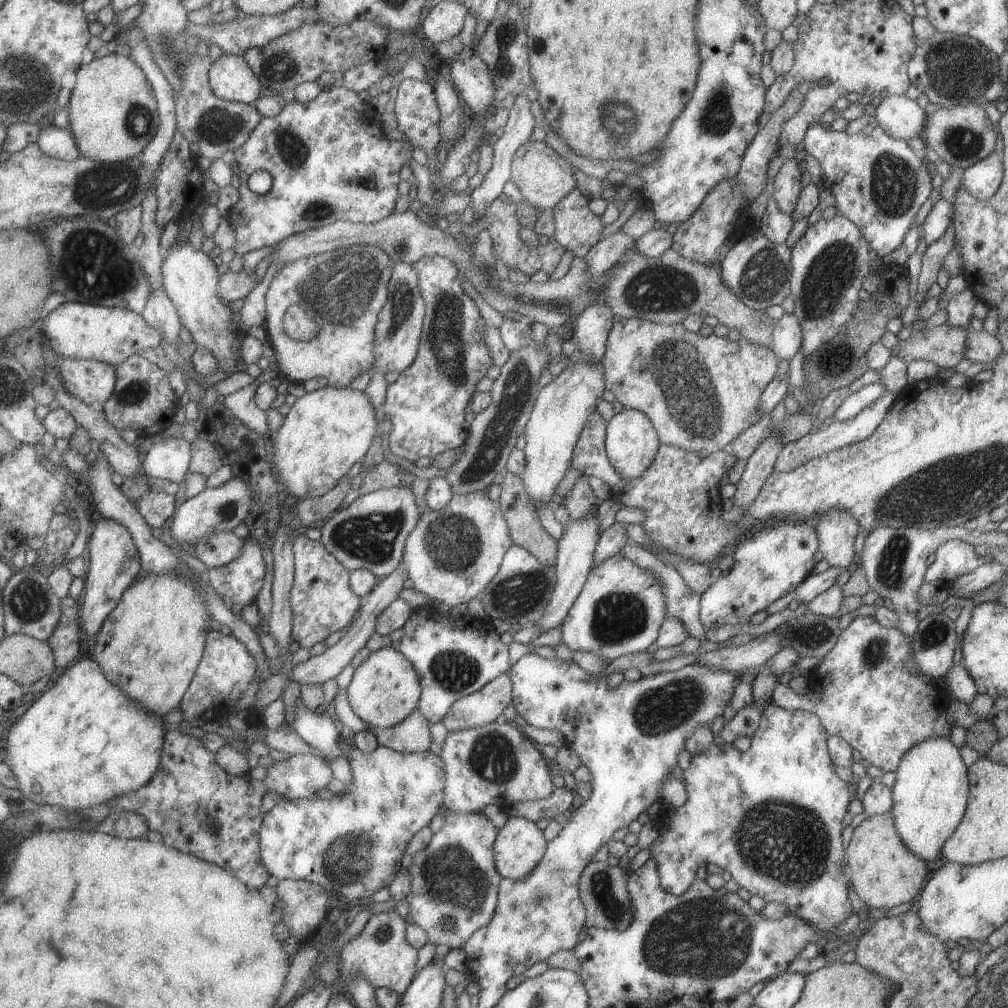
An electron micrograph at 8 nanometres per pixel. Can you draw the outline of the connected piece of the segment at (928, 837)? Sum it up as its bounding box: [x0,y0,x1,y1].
[890,737,967,862]

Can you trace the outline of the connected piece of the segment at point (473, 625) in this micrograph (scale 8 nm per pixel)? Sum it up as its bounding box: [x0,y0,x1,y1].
[364,607,511,723]

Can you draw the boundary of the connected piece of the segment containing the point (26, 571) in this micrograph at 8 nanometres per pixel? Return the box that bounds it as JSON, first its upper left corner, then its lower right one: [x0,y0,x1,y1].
[4,566,62,641]

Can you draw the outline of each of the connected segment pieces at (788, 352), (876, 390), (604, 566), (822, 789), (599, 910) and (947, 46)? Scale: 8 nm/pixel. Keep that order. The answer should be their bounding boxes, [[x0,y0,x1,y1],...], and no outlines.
[[770,313,802,361],[834,382,886,420],[560,552,666,662],[649,702,853,933],[578,860,633,930],[907,30,1004,108]]

